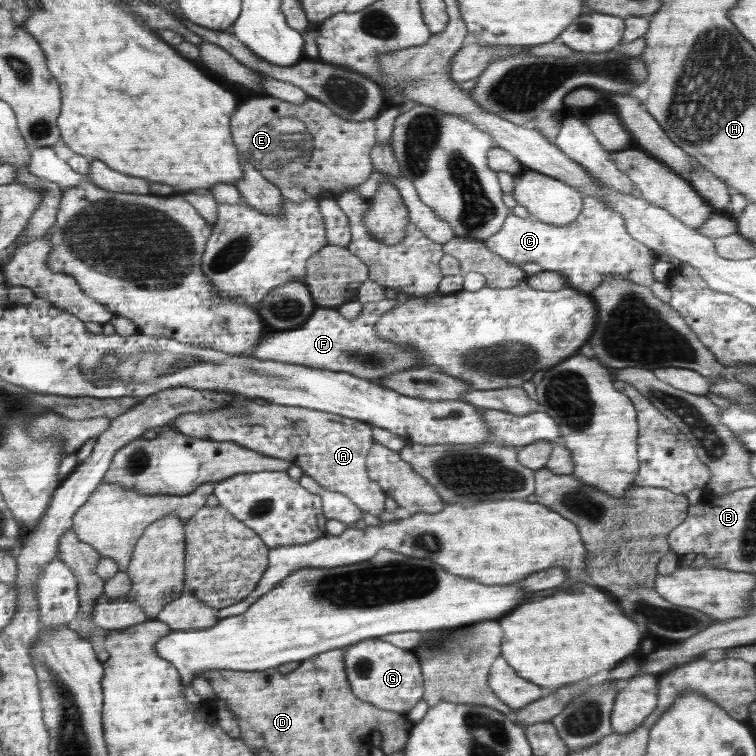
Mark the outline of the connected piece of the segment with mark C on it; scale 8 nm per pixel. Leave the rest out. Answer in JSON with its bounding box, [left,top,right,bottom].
[484,195,658,295]

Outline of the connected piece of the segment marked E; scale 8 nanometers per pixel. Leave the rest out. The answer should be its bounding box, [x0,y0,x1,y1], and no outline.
[229,94,377,202]

